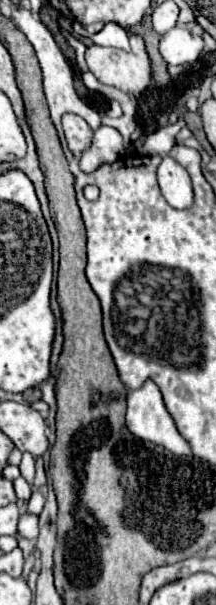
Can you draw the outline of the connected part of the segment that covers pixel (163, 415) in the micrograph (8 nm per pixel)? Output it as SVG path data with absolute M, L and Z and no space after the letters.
M145 382L127 396L127 428L133 436L159 444L173 454L189 456L191 446L175 428L155 382Z

